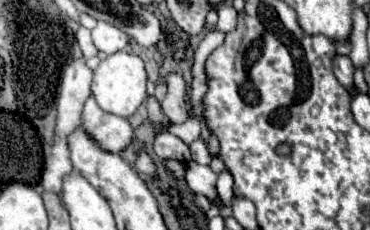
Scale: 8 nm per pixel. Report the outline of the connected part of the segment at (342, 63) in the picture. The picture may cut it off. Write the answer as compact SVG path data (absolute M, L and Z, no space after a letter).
M336 55L334 61L332 61L332 69L334 69L336 79L338 79L346 89L350 89L350 87L354 85L354 83L352 83L354 65L352 65L350 57L346 57L346 55Z

